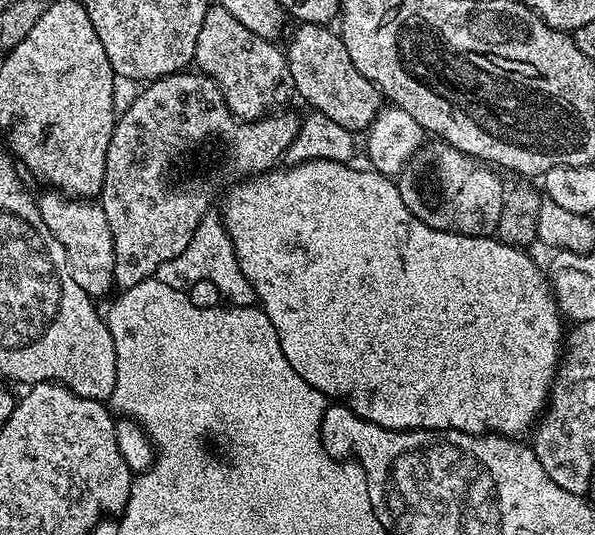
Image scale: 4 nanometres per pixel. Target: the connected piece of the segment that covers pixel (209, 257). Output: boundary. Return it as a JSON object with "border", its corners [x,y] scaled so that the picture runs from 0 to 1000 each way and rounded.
{"border":[[[360,394],[348,396],[339,407],[336,424],[329,424],[329,439],[323,439],[323,454],[296,477],[296,484],[282,484],[282,492],[269,492],[262,523],[277,529],[279,535],[308,544],[336,523],[348,523],[360,529],[368,540],[371,553],[383,559],[385,568],[393,574],[420,574],[429,568],[427,540],[410,521],[410,507],[403,507],[403,492],[397,484],[397,469],[390,462],[390,447],[380,436],[380,422],[375,407],[360,400]]]}

